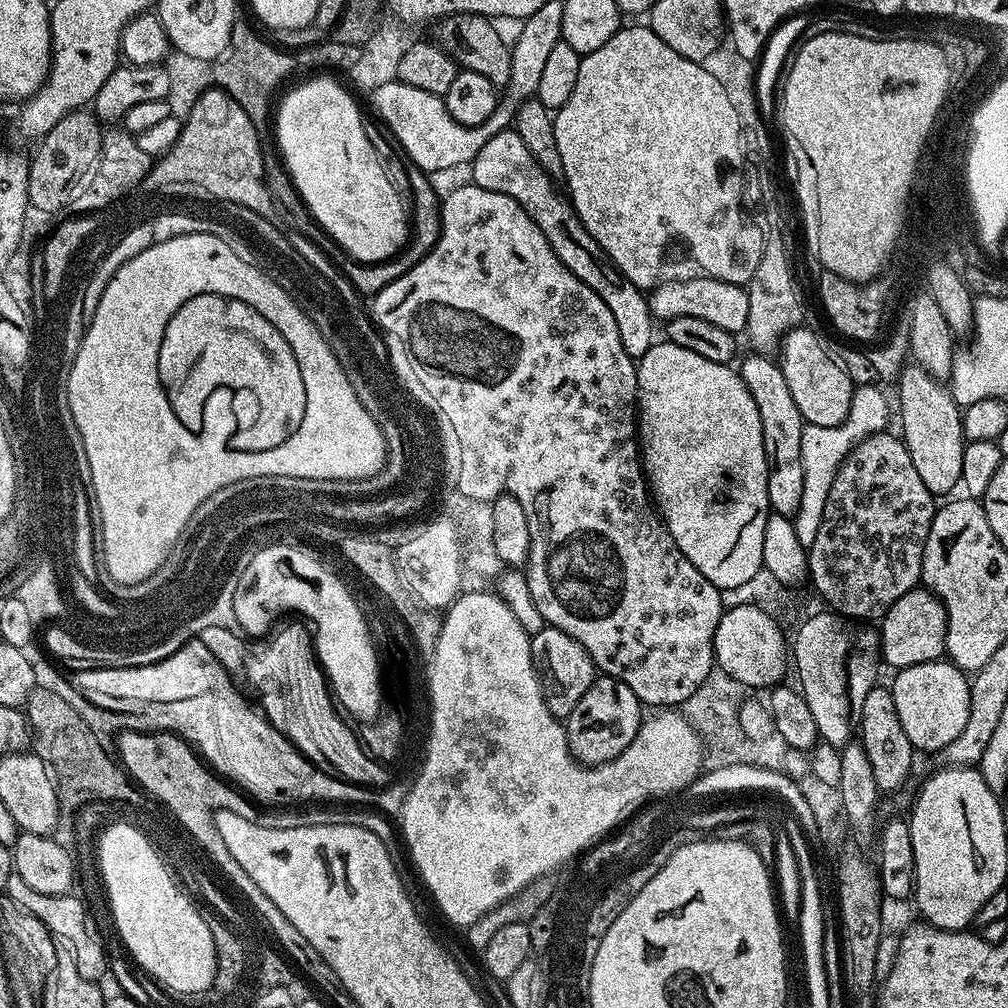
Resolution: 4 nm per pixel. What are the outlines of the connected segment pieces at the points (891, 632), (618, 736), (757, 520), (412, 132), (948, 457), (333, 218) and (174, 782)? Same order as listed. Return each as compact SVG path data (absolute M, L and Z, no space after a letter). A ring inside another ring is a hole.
M923 586L911 588L894 602L894 606L890 606L890 610L879 621L880 655L883 663L888 663L892 670L899 670L941 659L945 655L947 629L944 603Z
M601 675L592 683L590 690L578 698L578 706L574 706L572 713L566 717L568 749L572 757L589 766L618 758L618 754L622 754L622 750L626 750L638 734L642 723L640 711L640 699L634 690L630 690L630 686L626 686L626 682Z
M656 342L644 356L639 357L636 365L636 402L638 405L638 447L642 457L642 467L650 495L658 509L659 515L668 525L668 533L674 538L678 550L690 558L694 570L702 574L715 588L740 588L748 584L756 575L761 575L764 567L762 558L762 538L766 534L766 522L770 515L766 482L768 481L768 463L766 450L762 442L762 418L758 418L758 406L754 406L754 398L750 398L750 390L746 390L746 382L742 382L739 371L735 367L718 362L706 362L698 354L690 350L682 350L682 346L674 346L667 342Z
M396 78L371 91L370 98L377 114L408 154L407 159L427 173L472 162L495 134L507 131L515 123L517 110L524 103L520 96L512 96L512 84L508 82L489 118L478 126L466 127L453 121L443 97L402 83Z
M915 362L904 365L904 369L900 371L898 387L901 428L899 431L902 433L905 446L910 450L910 458L918 469L918 475L922 477L926 490L930 490L933 497L947 497L952 494L947 492L957 491L962 478L962 454L966 441L960 421L961 405L956 403L951 391L941 381L936 380Z
M316 74L313 80L308 80L305 84L300 84L297 88L292 88L284 96L284 101L280 104L280 109L275 109L274 124L276 120L276 141L275 147L278 149L284 167L288 170L288 175L292 177L292 184L296 187L297 192L300 193L301 201L310 213L338 243L341 244L343 251L349 256L353 256L358 261L366 264L375 264L378 260L388 260L390 257L395 256L401 248L404 247L410 235L410 220L406 215L406 204L400 201L400 196L396 193L394 185L388 181L388 172L380 165L380 156L376 153L376 148L372 145L372 140L368 137L368 132L364 129L364 120L360 117L360 108L356 105L356 100L339 84L336 80L331 80L328 74Z
M170 731L154 732L151 735L134 732L124 736L121 756L123 761L128 762L128 768L131 768L148 788L156 792L156 795L163 796L164 800L172 803L176 812L188 814L189 825L194 826L199 832L205 831L208 807L218 804L222 805L222 810L230 810L242 818L250 818L250 822L257 826L270 826L274 830L282 830L291 828L294 823L293 817L290 818L284 813L287 811L265 810L257 806L243 791L237 790L229 781L211 771L206 774L206 782L202 782L202 766L198 766L200 758L193 745Z

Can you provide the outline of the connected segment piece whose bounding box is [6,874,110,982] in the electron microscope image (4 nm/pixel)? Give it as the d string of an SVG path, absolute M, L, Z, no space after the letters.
M15 874L10 878L6 895L12 899L9 901L20 911L27 912L38 923L44 924L52 936L61 936L69 940L78 962L78 974L82 974L82 978L97 982L103 981L104 974L106 976L110 968L110 956L109 953L104 953L106 951L105 942L99 936L94 918L91 917L84 900L79 895L51 896L50 894L38 894L38 890L26 886L26 882L22 882L22 878Z

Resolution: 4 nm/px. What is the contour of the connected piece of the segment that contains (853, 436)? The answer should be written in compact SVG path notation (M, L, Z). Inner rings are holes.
M876 386L857 387L852 393L850 414L836 428L823 428L805 424L802 430L802 506L798 506L794 517L798 542L805 546L814 542L818 526L822 522L822 510L834 482L834 474L840 469L845 456L860 443L876 432L885 431L888 425L888 400Z

